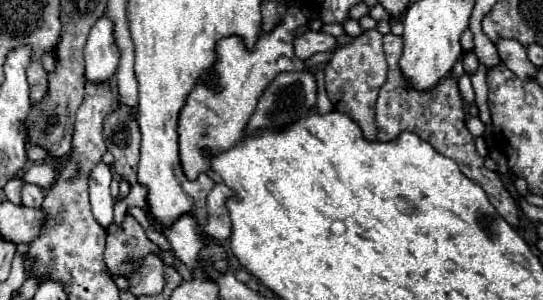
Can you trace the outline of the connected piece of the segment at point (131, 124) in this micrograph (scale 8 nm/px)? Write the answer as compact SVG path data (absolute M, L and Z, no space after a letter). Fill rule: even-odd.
M116 105L116 109L106 115L104 141L108 151L114 155L112 169L134 185L140 153L140 131L136 119L128 115L128 107Z

